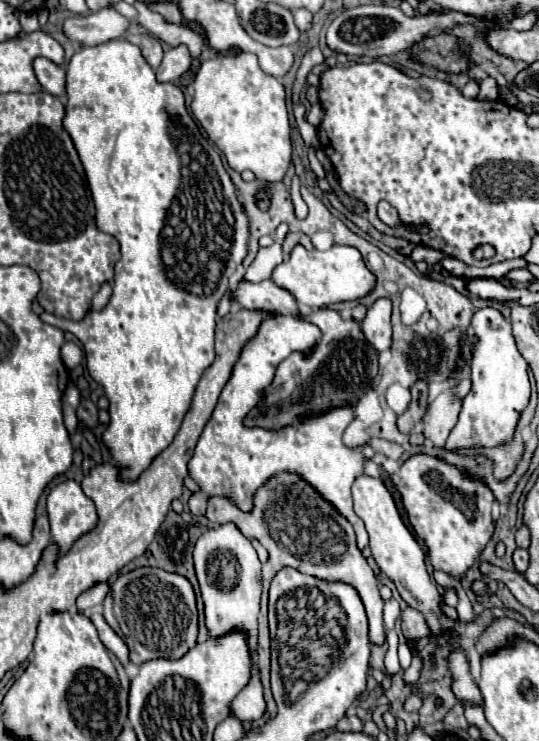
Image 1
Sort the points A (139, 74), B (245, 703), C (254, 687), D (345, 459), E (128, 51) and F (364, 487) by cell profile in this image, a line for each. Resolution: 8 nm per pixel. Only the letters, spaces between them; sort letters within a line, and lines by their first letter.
A E
B C
D
F

